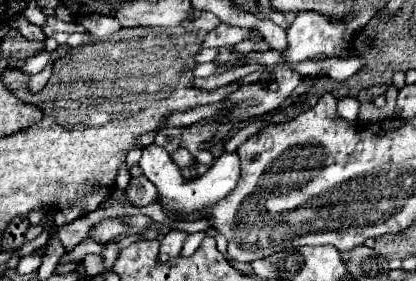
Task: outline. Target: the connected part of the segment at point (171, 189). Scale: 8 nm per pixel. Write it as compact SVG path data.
M150 144L142 150L140 168L144 170L144 176L152 184L158 184L158 194L160 194L158 204L162 206L162 210L168 216L174 216L174 224L186 222L190 216L200 218L200 212L206 212L206 208L210 208L212 204L218 204L224 196L228 196L228 192L232 192L232 188L236 188L236 184L240 180L240 156L238 156L238 152L224 152L204 176L184 180L180 166L172 162L168 152L156 144Z

